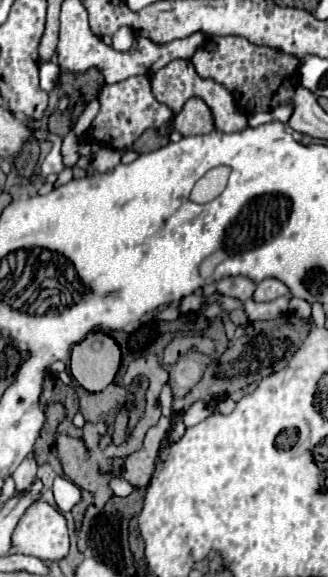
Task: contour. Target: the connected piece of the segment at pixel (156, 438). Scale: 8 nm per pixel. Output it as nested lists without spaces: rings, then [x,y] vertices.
[[[164,384],[162,392],[160,392],[160,408],[162,408],[162,416],[160,416],[158,424],[146,432],[142,448],[124,460],[124,468],[126,468],[124,478],[134,486],[146,486],[150,482],[150,476],[152,476],[154,464],[156,464],[158,446],[170,428],[170,416],[172,416],[170,384]]]

